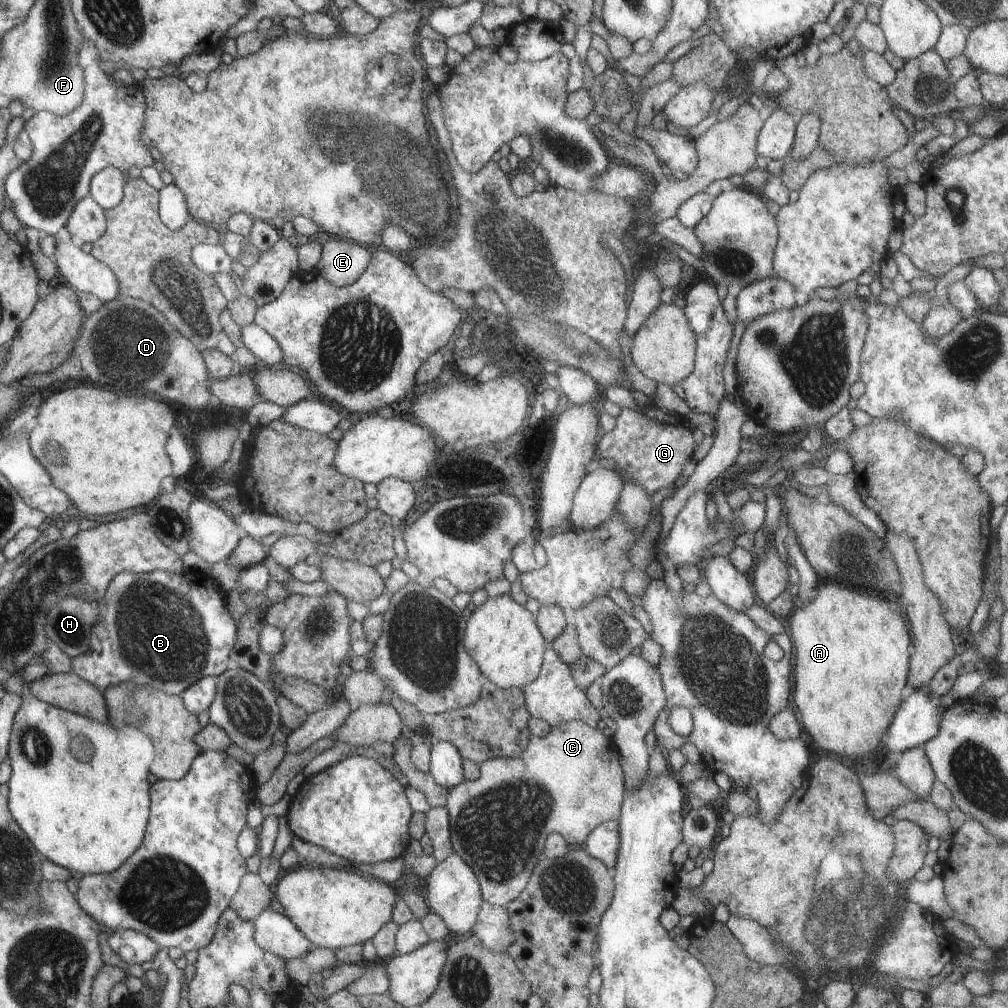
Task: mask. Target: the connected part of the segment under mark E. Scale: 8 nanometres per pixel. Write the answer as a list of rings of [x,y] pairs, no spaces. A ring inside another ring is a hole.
[[[330,236],[322,246],[316,272],[338,287],[350,286],[368,268],[370,250],[338,236]]]

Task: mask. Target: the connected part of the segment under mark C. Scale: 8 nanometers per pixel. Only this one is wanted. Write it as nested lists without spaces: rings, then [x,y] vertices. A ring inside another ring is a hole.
[[[582,721],[564,722],[552,727],[549,734],[544,737],[531,736],[526,750],[522,752],[519,758],[498,757],[482,762],[479,765],[480,778],[478,780],[466,781],[449,790],[445,808],[446,811],[450,812],[451,844],[454,848],[454,853],[458,854],[468,866],[473,868],[475,875],[478,876],[479,886],[482,888],[483,901],[505,908],[512,900],[515,900],[522,894],[524,888],[528,885],[534,866],[538,862],[536,852],[540,852],[544,848],[544,840],[546,840],[548,834],[552,834],[552,832],[560,834],[571,848],[571,846],[577,846],[576,844],[584,844],[588,834],[594,828],[600,826],[600,824],[607,821],[618,821],[621,807],[624,803],[624,794],[626,793],[626,778],[624,777],[620,758],[615,744],[608,737],[604,736],[602,730],[588,726],[587,723]]]

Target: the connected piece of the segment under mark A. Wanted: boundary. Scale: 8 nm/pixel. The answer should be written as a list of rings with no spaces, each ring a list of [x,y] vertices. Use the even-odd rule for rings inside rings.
[[[828,578],[822,580],[813,593],[812,600],[800,604],[785,619],[795,654],[794,704],[802,726],[818,748],[853,760],[870,758],[876,754],[896,710],[909,695],[906,684],[911,656],[908,648],[912,644],[909,624],[904,622],[904,614],[898,610],[896,614],[890,612],[888,604],[868,588],[852,587],[848,583],[844,586]]]

